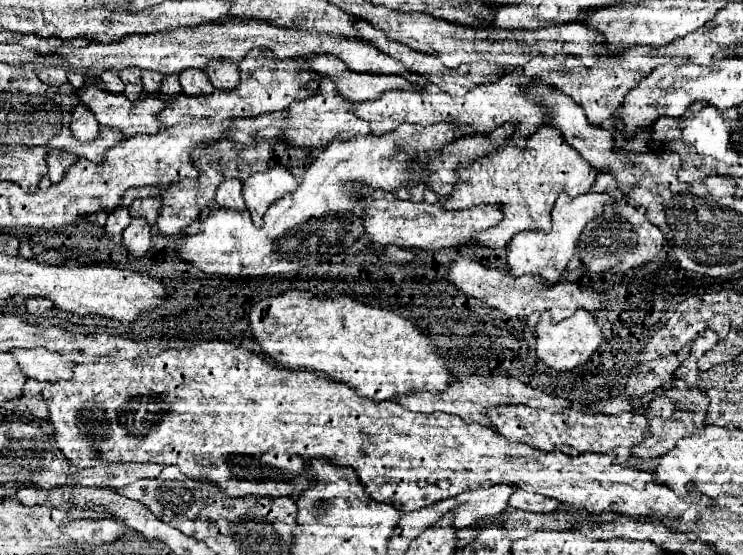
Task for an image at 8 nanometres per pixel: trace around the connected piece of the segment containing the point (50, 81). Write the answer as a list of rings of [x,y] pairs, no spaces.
[[[38,66],[38,78],[48,86],[62,86],[68,82],[68,68],[62,66]]]

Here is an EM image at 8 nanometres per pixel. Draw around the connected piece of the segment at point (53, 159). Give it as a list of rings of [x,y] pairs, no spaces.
[[[48,152],[48,156],[46,156],[46,166],[48,166],[48,176],[50,176],[50,180],[52,180],[52,182],[58,182],[72,164],[70,164],[66,158],[58,156],[56,152]]]

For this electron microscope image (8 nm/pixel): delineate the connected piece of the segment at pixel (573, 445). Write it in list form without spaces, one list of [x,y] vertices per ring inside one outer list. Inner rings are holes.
[[[500,406],[496,410],[490,410],[488,416],[494,424],[494,430],[498,430],[504,438],[512,442],[524,442],[542,452],[562,450],[568,456],[586,452],[612,454],[616,464],[622,464],[632,456],[632,446],[644,440],[644,432],[648,428],[646,414],[638,412],[620,412],[608,416],[608,414],[576,412],[572,408],[564,412],[548,412],[548,410],[534,410],[528,406]]]

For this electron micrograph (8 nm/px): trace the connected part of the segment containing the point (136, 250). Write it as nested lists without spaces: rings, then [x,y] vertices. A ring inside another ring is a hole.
[[[132,218],[130,226],[122,234],[122,244],[130,256],[146,258],[148,250],[152,248],[150,238],[152,238],[152,234],[150,234],[148,222],[144,218]]]

